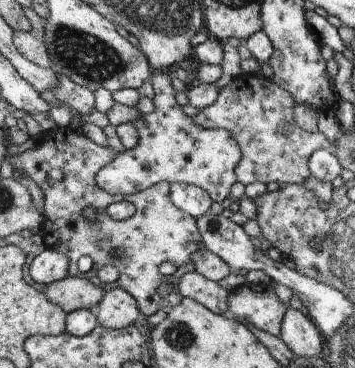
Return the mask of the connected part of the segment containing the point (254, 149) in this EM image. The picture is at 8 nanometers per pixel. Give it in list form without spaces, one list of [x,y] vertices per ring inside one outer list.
[[[239,75],[220,89],[218,93],[219,96],[216,98],[216,101],[211,106],[202,109],[192,119],[195,124],[200,124],[207,129],[222,128],[223,130],[228,130],[235,137],[241,149],[241,160],[235,169],[237,181],[240,181],[245,186],[248,183],[254,183],[254,181],[261,181],[265,184],[272,183],[272,181],[300,184],[314,191],[321,205],[326,208],[331,203],[334,187],[332,182],[318,181],[312,175],[312,172],[309,170],[309,159],[316,150],[322,148],[330,149],[331,143],[319,130],[307,132],[300,129],[293,113],[293,106],[296,103],[294,103],[293,97],[288,91],[278,87],[270,78],[264,75],[256,76],[253,79]]]

